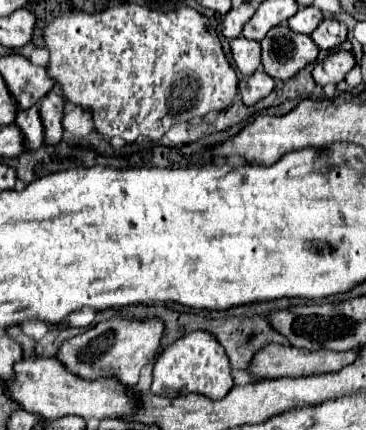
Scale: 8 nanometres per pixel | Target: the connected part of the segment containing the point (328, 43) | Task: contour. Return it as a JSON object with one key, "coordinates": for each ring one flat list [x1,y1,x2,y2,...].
{"coordinates":[[322,20,320,26,310,34,312,40,316,42,316,46,322,48,322,50,332,50,332,48,336,48,338,44,342,44,346,40,346,24,344,22,338,22,340,24,340,32,338,34,330,34,328,32,328,26,332,22,336,22,336,20]]}

